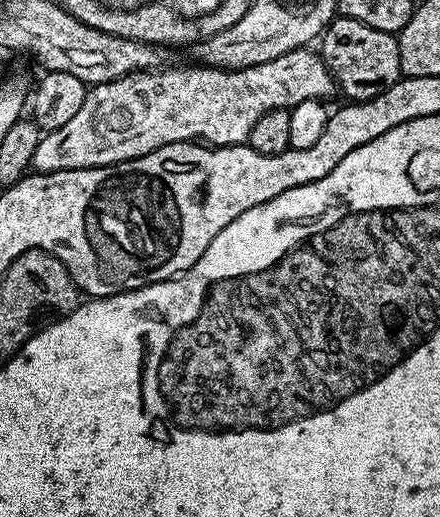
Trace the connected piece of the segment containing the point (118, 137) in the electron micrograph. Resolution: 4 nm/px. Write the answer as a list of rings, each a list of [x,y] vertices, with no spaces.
[[[300,48],[294,52],[283,54],[279,58],[275,58],[271,62],[263,62],[256,64],[250,68],[206,68],[204,66],[189,66],[193,68],[177,68],[178,66],[170,66],[164,70],[146,70],[143,72],[132,72],[127,76],[120,76],[118,80],[112,80],[106,84],[94,84],[85,93],[85,101],[76,111],[75,115],[69,122],[59,126],[59,130],[54,132],[46,132],[41,137],[39,146],[33,155],[32,167],[38,173],[58,172],[59,170],[75,170],[76,168],[111,168],[115,164],[122,164],[128,160],[134,160],[140,156],[151,154],[155,150],[159,150],[168,144],[183,144],[186,142],[204,141],[209,146],[241,146],[246,143],[251,134],[251,126],[255,126],[255,122],[259,122],[259,118],[263,118],[263,114],[267,114],[267,110],[272,108],[293,108],[299,102],[304,100],[320,100],[324,101],[325,96],[329,96],[335,92],[333,76],[329,73],[329,67],[325,65],[324,60],[316,51],[309,48]]]

